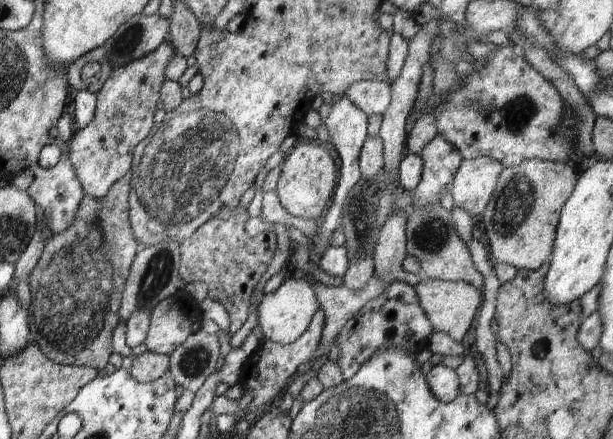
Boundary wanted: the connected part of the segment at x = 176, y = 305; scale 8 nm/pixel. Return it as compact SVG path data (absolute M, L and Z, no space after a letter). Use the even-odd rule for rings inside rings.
M185 289L163 299L150 312L145 343L148 350L170 355L196 331L200 331L202 311Z

